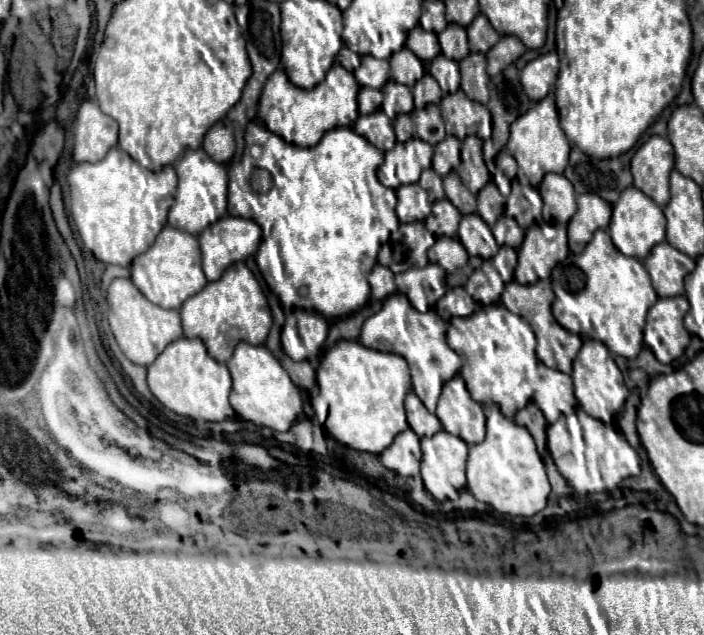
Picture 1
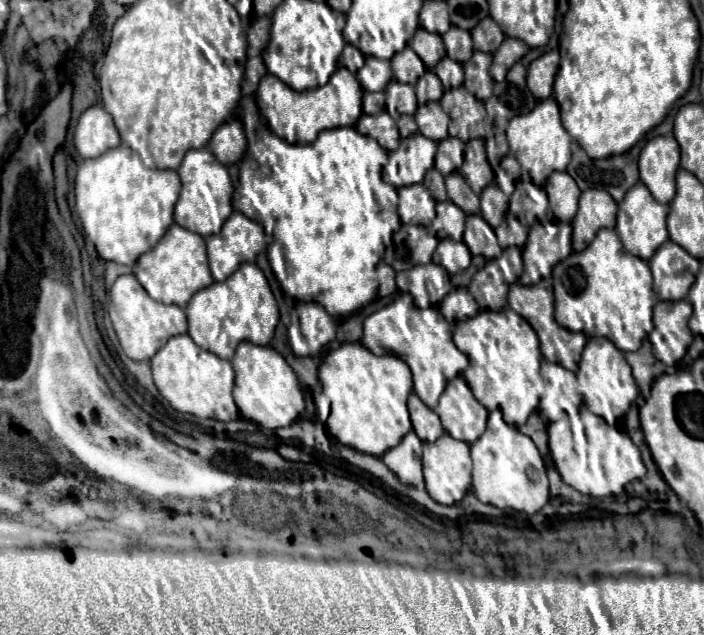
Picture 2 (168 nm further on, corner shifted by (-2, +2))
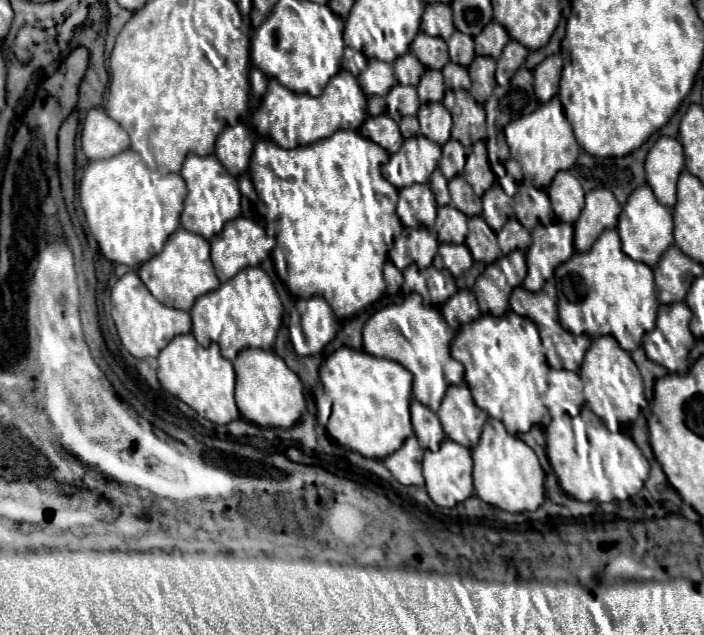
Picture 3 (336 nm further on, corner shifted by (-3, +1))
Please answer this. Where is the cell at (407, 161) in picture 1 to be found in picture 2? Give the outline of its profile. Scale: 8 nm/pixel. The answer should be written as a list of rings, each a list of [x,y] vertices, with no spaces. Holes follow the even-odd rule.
[[[420,132],[404,138],[400,148],[390,152],[388,164],[384,166],[382,178],[394,188],[412,186],[422,182],[424,174],[434,166],[436,142],[424,138]]]

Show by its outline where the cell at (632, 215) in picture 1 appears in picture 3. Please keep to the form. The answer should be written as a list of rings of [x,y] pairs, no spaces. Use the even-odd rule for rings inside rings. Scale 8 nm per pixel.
[[[641,185],[637,187],[619,217],[619,225],[617,225],[619,237],[621,237],[621,247],[623,251],[633,259],[633,261],[641,261],[649,267],[655,267],[659,257],[663,255],[663,251],[673,245],[673,213],[669,207],[657,203],[653,191],[649,185]]]

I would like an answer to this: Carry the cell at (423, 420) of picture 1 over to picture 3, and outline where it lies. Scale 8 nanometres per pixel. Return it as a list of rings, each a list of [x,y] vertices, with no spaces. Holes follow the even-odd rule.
[[[411,399],[411,423],[419,439],[419,445],[423,449],[437,451],[437,447],[445,439],[443,427],[439,423],[439,417],[429,407],[419,403],[417,399]]]

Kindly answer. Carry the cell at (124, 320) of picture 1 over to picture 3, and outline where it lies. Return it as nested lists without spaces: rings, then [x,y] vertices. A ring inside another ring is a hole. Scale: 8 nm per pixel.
[[[137,273],[123,275],[115,287],[111,289],[111,317],[115,321],[119,339],[123,347],[135,357],[135,359],[149,359],[157,357],[159,351],[177,335],[191,331],[191,317],[187,311],[169,309],[163,303],[159,303],[149,289],[141,283]]]

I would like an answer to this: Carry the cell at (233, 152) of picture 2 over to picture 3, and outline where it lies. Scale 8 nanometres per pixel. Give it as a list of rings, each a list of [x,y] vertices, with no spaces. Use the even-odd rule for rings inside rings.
[[[239,123],[225,127],[215,143],[215,155],[231,175],[247,171],[249,159],[253,153],[253,133],[247,125]]]

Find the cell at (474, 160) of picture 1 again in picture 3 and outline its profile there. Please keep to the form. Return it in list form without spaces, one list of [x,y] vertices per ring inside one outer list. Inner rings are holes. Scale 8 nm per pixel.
[[[483,141],[473,143],[471,153],[467,155],[463,177],[473,187],[473,191],[477,195],[483,195],[495,183],[495,173],[489,167],[487,149],[485,149],[485,143]]]

